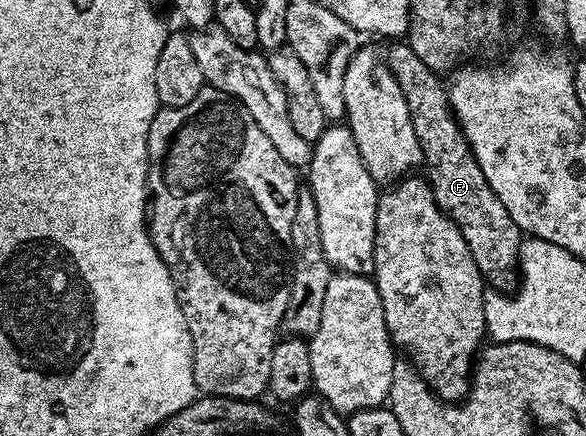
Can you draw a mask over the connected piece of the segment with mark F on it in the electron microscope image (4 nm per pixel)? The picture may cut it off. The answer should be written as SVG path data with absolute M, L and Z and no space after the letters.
M394 41L389 44L388 62L390 72L396 77L408 101L408 113L412 117L412 129L416 129L416 141L422 150L422 163L430 188L434 191L434 204L460 229L468 249L480 269L483 280L493 290L510 293L520 279L518 254L522 249L524 232L508 217L500 197L492 193L484 169L470 148L462 127L454 118L450 108L450 92L445 82L441 83L439 72L428 69L416 53L412 53L409 42Z

